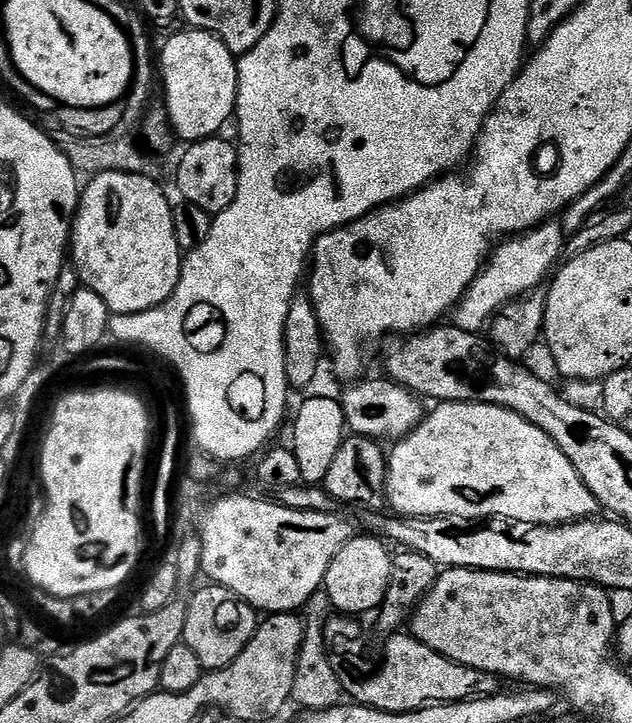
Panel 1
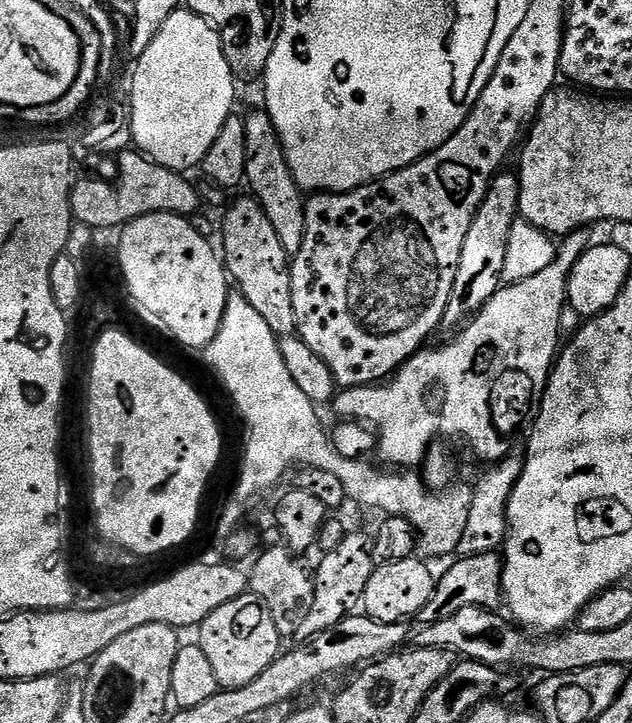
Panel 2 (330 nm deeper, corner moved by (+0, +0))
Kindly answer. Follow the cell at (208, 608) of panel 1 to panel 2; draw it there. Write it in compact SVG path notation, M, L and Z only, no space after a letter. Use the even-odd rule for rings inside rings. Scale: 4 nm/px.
M248 594L234 602L226 602L226 606L218 606L218 610L214 610L199 624L199 632L200 649L210 660L214 678L218 678L221 689L241 688L254 682L254 678L258 678L266 666L274 663L282 651L282 637L275 629L267 608Z

